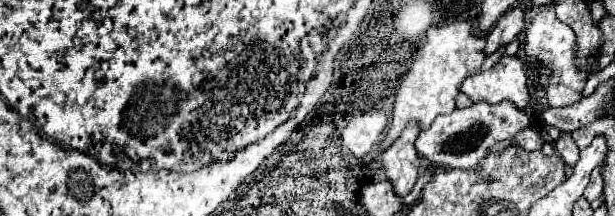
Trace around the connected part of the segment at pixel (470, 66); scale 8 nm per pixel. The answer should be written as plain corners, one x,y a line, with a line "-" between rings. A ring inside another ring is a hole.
471,21
431,27
427,31
423,47
409,59
409,71
403,75
403,85
397,89
391,123
385,139
379,145
381,151
385,151
401,135
401,131
407,127
409,121
415,121
419,129
427,129
431,127
431,121
439,113
445,115
455,109
455,97
459,93
461,81
473,73
479,73
483,67
483,61
485,61
483,45
485,45
485,37
473,33

